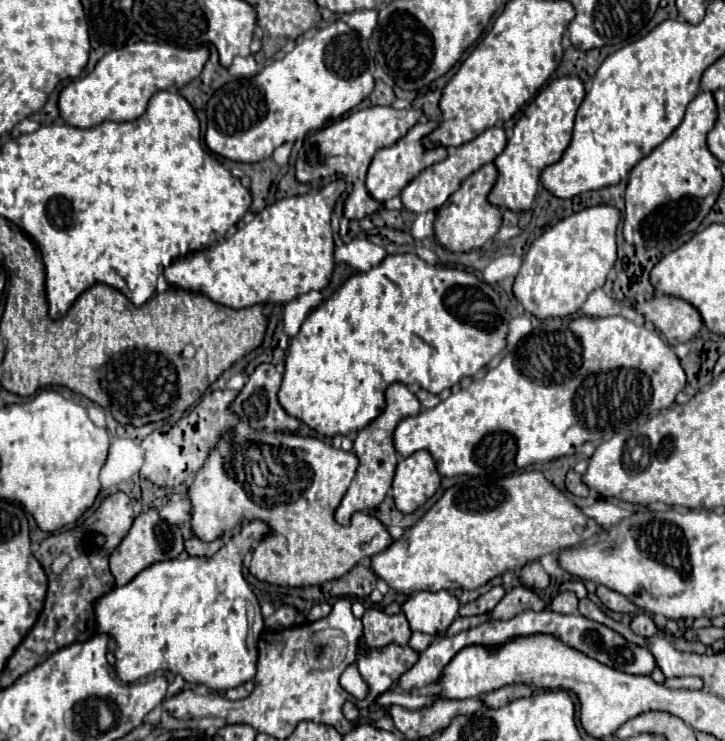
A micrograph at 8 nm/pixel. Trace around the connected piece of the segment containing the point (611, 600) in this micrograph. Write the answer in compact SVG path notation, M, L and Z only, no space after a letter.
M598 586L596 594L598 594L598 598L602 600L602 604L604 604L606 608L614 610L614 612L622 612L622 614L636 614L636 610L638 610L632 602L628 602L628 598L626 598L626 596L622 596L622 594L618 594L618 592L614 592L614 590L610 590L610 588L606 588L606 586Z

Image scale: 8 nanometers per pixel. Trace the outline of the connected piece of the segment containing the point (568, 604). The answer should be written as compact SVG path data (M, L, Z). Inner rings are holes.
M562 592L554 600L550 600L546 608L552 612L560 612L560 614L574 614L578 608L578 598L572 592Z

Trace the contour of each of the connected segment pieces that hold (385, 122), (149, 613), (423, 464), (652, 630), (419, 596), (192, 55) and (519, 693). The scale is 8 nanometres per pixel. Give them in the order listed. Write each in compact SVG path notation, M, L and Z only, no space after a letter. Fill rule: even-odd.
M370 106L358 112L352 112L330 126L310 134L304 140L302 152L296 160L296 178L302 184L310 184L312 180L322 180L330 176L342 176L352 184L352 192L344 203L344 216L348 220L362 220L382 208L382 202L374 200L366 190L366 172L372 162L376 150L392 146L398 142L422 116L422 110L416 108L399 110L392 106Z
M260 520L244 524L226 544L210 558L192 558L186 560L166 560L156 562L142 570L132 582L126 586L114 588L106 596L96 600L96 620L98 632L112 634L116 638L116 672L122 682L134 682L156 670L170 670L172 674L180 674L190 684L204 684L216 692L226 692L236 688L256 674L258 656L248 649L256 649L260 634L264 630L264 618L260 614L260 604L248 582L242 576L242 560L246 552L250 552L257 541L267 534L270 528Z
M418 450L404 458L392 482L392 494L396 508L404 514L416 512L434 492L440 488L440 474L436 470L434 458L426 450Z
M646 612L636 614L636 616L630 620L630 628L632 628L638 636L644 636L644 638L650 638L650 636L656 634L656 624L652 622L650 614L646 614Z
M446 590L440 592L414 592L400 604L412 632L436 634L444 632L458 616L460 602Z
M136 42L118 50L112 50L108 54L104 54L100 58L100 62L96 64L96 68L86 74L84 78L72 80L68 86L64 86L64 90L60 92L60 116L64 118L66 124L76 126L76 128L92 128L98 126L106 120L112 122L126 122L126 120L136 120L138 116L142 116L146 112L148 100L160 92L160 90L170 90L174 88L182 88L184 84L188 84L190 80L198 78L206 60L208 60L208 48L196 48L196 50L184 50L184 48L176 48L176 46L168 46L168 44L148 44L148 42Z
M512 684L512 686L506 686L506 688L500 688L500 690L486 694L484 696L484 708L502 708L512 700L518 700L518 698L524 698L524 696L530 696L530 694L532 694L530 686Z

